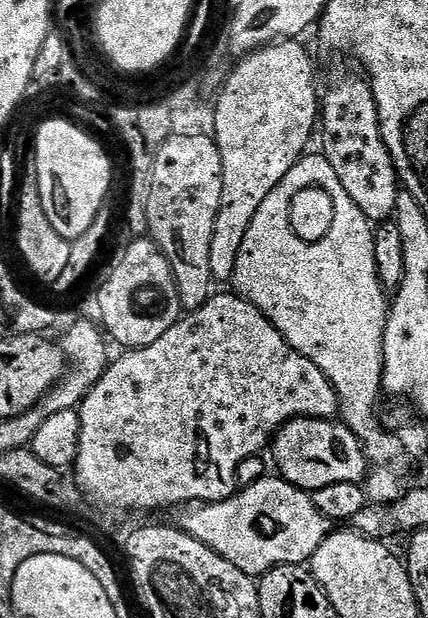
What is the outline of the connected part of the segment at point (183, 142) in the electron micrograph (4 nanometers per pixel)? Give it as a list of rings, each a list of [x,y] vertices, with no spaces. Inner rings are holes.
[[[173,134],[155,153],[156,163],[153,165],[148,201],[148,235],[158,245],[166,261],[170,261],[170,269],[174,269],[181,308],[185,312],[197,311],[214,294],[214,280],[210,273],[210,241],[214,241],[214,221],[218,221],[222,201],[222,153],[213,137],[180,137]]]

